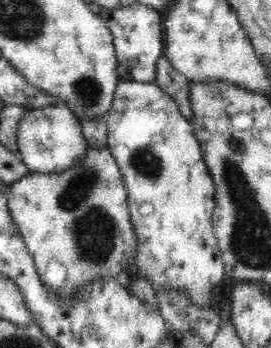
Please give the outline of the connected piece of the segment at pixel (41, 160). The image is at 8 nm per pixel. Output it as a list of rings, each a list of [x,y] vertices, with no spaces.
[[[65,104],[27,109],[18,122],[16,145],[19,158],[31,173],[62,173],[89,148],[79,118]]]

